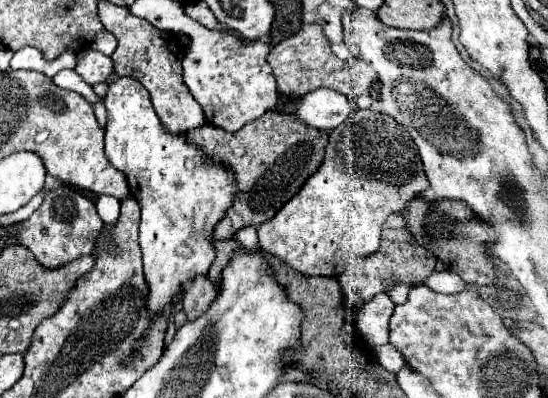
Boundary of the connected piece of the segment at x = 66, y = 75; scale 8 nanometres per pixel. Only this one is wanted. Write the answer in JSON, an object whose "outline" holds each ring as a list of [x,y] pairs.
{"outline":[[[64,68],[64,70],[60,70],[60,74],[56,74],[52,80],[54,80],[56,86],[60,86],[60,88],[64,88],[64,90],[74,90],[74,92],[82,94],[90,104],[96,104],[98,100],[102,100],[102,98],[98,98],[98,96],[94,94],[92,86],[86,84],[86,82],[76,74],[76,70]]]}

